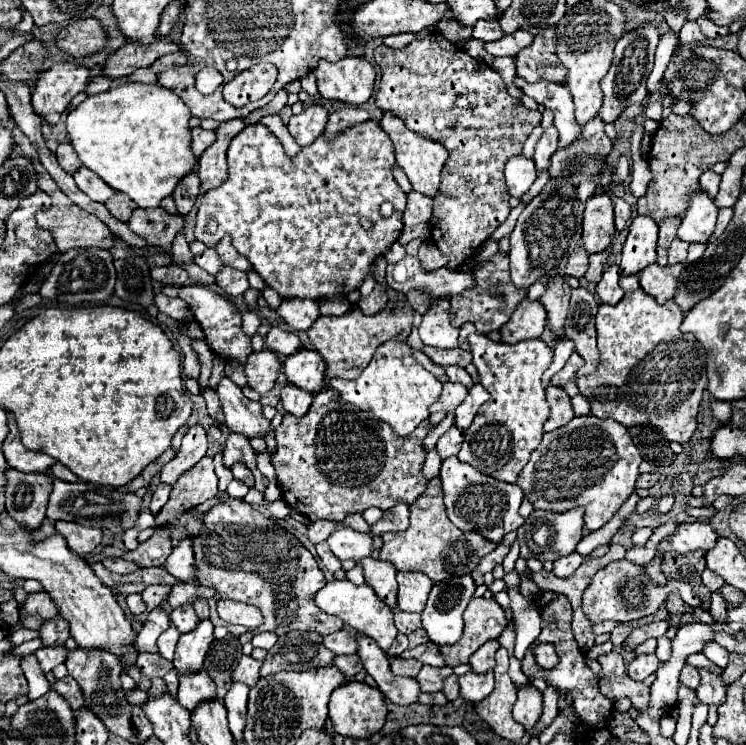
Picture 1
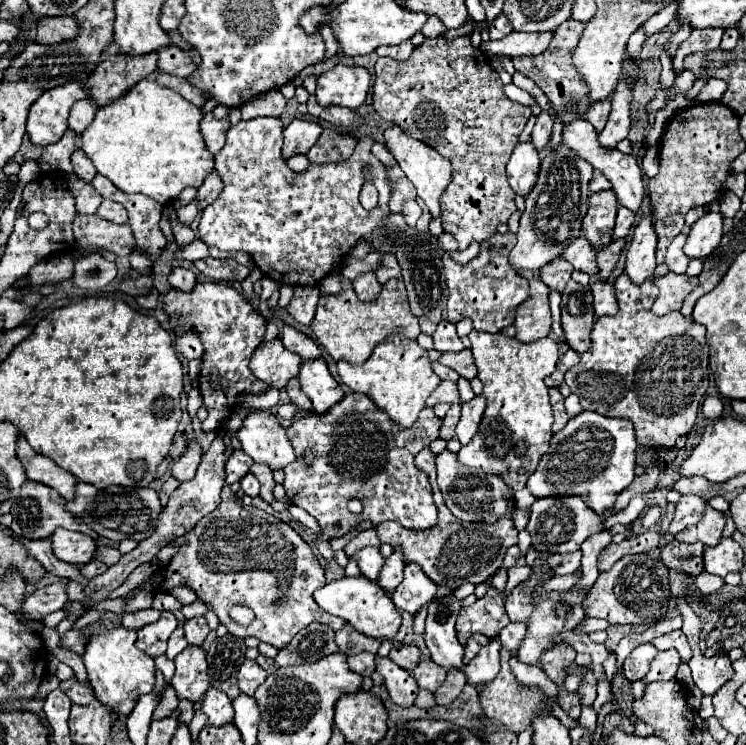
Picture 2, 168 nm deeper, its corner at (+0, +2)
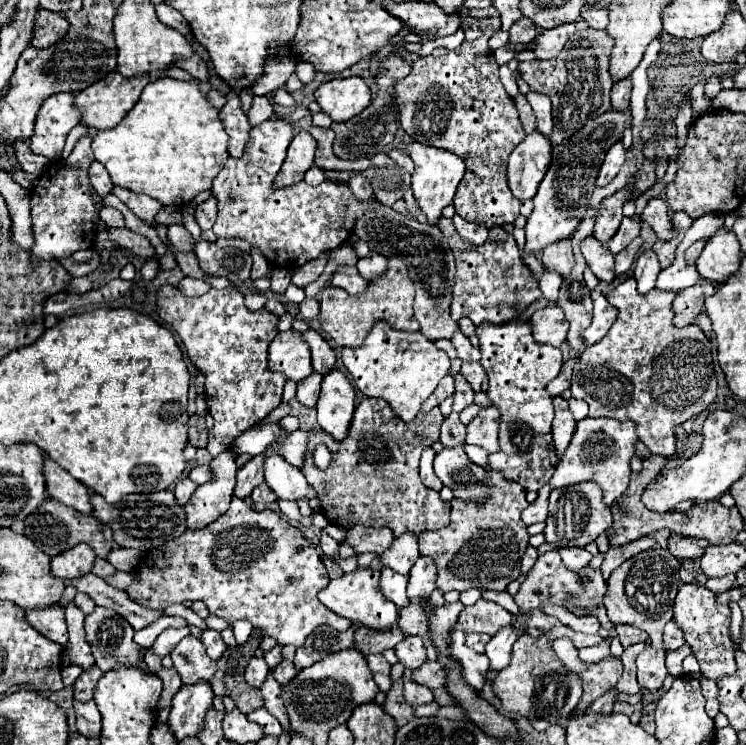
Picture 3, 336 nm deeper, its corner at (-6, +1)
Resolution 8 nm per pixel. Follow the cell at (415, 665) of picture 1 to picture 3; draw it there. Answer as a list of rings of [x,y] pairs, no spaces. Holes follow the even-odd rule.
[[[406,637],[404,641],[400,641],[396,647],[396,657],[398,661],[408,669],[414,671],[416,667],[420,667],[426,661],[426,647],[422,645],[420,637]]]

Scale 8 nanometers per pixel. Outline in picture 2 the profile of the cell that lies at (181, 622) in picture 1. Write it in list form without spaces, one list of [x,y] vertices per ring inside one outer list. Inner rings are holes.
[[[202,616],[186,620],[182,628],[184,628],[188,644],[202,644],[204,638],[206,638],[206,634],[210,632],[210,628],[208,628],[208,624],[206,624],[206,620]]]

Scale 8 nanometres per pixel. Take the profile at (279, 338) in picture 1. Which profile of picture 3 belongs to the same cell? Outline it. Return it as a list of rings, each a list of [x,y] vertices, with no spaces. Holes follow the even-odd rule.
[[[314,329],[306,331],[304,339],[312,349],[312,367],[314,367],[314,371],[320,373],[320,375],[330,373],[334,369],[334,365],[336,365],[336,353],[328,345],[328,341]]]

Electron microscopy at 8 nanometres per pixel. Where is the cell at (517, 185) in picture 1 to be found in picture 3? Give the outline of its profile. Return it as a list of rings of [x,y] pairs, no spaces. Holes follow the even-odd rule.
[[[534,131],[510,153],[508,185],[516,199],[532,199],[552,161],[552,145],[546,135]]]

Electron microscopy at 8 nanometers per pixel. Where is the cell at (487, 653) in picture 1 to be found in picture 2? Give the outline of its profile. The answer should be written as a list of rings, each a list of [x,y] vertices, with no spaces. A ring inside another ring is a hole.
[[[472,634],[470,638],[468,638],[468,642],[466,642],[466,648],[464,648],[464,664],[468,664],[468,662],[472,662],[474,658],[476,658],[476,654],[488,644],[488,636],[484,636],[484,634]]]

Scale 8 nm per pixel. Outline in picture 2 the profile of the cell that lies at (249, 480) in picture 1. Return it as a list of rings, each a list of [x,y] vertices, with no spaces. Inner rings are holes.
[[[252,472],[240,480],[240,486],[242,486],[244,494],[248,494],[248,496],[252,496],[252,498],[258,496],[258,488],[260,488],[260,484],[258,484],[258,478],[256,478]]]

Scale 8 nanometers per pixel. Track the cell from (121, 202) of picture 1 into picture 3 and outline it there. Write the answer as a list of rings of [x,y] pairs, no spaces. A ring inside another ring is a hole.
[[[102,207],[100,209],[100,219],[108,225],[108,227],[124,227],[124,217],[118,209],[114,207]]]

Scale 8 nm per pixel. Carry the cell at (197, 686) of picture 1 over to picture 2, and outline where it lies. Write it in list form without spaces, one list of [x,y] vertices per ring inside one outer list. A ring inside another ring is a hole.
[[[208,688],[200,700],[200,710],[208,716],[212,726],[222,726],[224,722],[232,722],[232,702],[222,690]]]

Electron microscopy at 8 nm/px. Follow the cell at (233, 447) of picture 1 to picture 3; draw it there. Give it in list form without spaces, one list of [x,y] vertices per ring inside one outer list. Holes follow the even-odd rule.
[[[264,455],[254,457],[252,461],[248,461],[240,471],[238,471],[238,483],[234,489],[234,495],[238,499],[250,497],[250,493],[254,491],[254,487],[258,487],[260,483],[264,483]]]

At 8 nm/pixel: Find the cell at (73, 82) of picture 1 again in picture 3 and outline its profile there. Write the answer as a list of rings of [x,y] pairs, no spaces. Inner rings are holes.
[[[56,93],[46,103],[42,103],[34,135],[30,137],[30,149],[36,155],[44,155],[50,161],[58,161],[64,149],[66,137],[72,127],[80,123],[78,109],[74,109],[74,95],[72,93]]]

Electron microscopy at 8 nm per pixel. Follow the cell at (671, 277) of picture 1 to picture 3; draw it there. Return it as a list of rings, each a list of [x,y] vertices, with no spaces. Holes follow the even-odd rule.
[[[700,279],[696,285],[682,289],[674,299],[674,325],[694,325],[694,319],[704,311],[704,299],[718,291],[718,283]]]

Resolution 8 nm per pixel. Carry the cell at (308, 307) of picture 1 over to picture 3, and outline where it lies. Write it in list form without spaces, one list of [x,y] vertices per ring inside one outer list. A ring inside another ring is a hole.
[[[306,297],[298,307],[300,307],[300,315],[302,315],[304,319],[314,319],[314,317],[320,313],[320,303],[318,303],[318,299]]]

